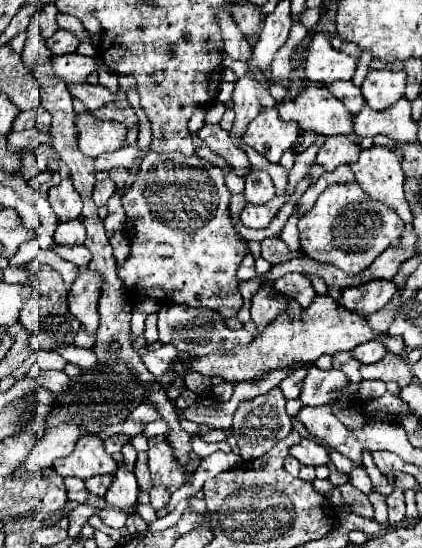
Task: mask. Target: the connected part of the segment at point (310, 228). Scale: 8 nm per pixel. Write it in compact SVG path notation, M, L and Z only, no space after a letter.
M357 182L333 184L315 202L311 212L299 220L301 250L313 260L333 264L345 272L361 272L385 252L403 232L403 220L383 202L373 200Z

